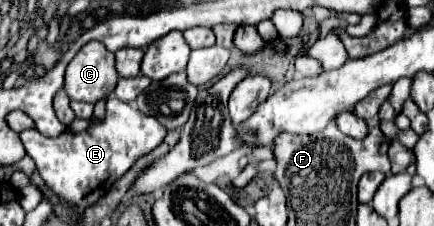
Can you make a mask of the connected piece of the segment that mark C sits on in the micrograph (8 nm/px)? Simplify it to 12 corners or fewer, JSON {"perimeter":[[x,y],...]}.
{"perimeter":[[93,40],[69,62],[63,88],[95,104],[117,86],[115,54]]}

